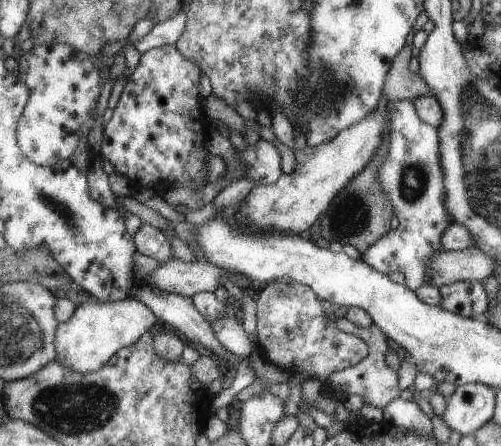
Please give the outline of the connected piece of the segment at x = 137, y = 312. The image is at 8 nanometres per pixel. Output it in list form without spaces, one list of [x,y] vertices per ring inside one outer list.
[[[127,298],[114,303],[89,300],[78,305],[75,314],[67,322],[60,323],[57,329],[56,347],[59,361],[77,373],[97,372],[119,349],[131,345],[158,324],[157,314],[140,300]]]

